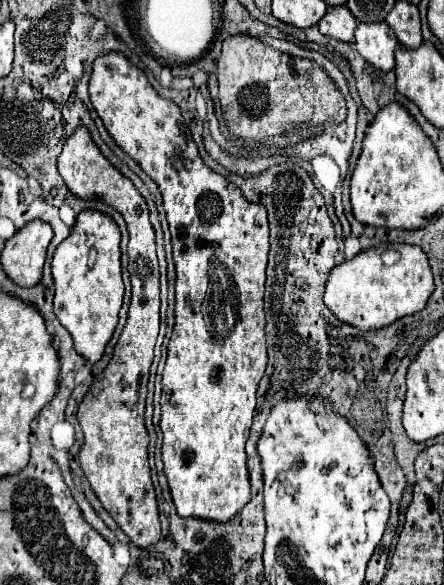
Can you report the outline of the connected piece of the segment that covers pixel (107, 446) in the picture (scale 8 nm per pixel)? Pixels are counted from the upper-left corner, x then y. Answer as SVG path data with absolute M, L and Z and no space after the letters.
M78 127L64 143L64 149L58 157L58 171L64 177L66 187L82 197L82 199L100 199L108 205L112 205L126 221L130 241L128 241L128 273L132 281L132 303L128 311L128 321L124 325L124 331L114 347L114 355L108 363L108 367L94 377L94 383L86 397L82 399L78 407L78 423L84 433L84 443L80 447L78 459L80 467L84 471L84 477L88 479L92 491L104 505L104 509L112 515L116 525L124 531L124 535L136 545L136 547L148 547L154 545L160 539L160 519L158 519L158 507L156 507L156 493L150 479L150 467L148 467L148 431L144 427L144 401L146 401L146 385L148 385L148 371L154 357L154 343L158 337L158 325L160 325L160 281L158 281L158 259L156 259L156 245L154 245L154 229L148 219L150 211L140 195L140 191L132 185L128 177L124 177L116 167L110 165L110 161L100 153L96 143L92 141L86 127Z

